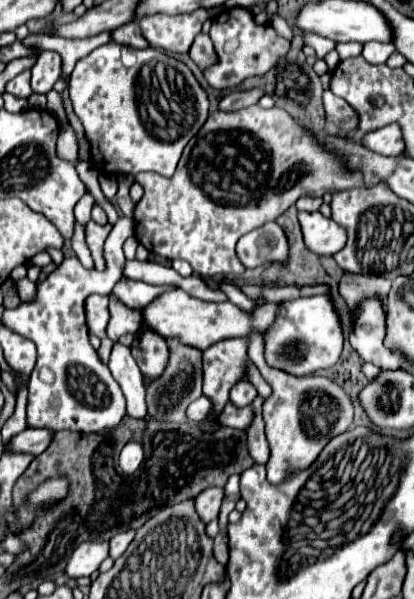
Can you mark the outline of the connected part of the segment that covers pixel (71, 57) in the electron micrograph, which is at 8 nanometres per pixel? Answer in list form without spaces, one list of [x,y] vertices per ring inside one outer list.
[[[100,33],[96,37],[78,39],[78,41],[68,41],[68,39],[54,37],[54,35],[38,34],[38,36],[29,35],[21,43],[25,46],[38,47],[41,50],[58,51],[62,55],[62,77],[66,77],[72,73],[76,61],[80,61],[90,51],[94,51],[96,47],[100,47],[108,41],[112,41],[112,33]]]

